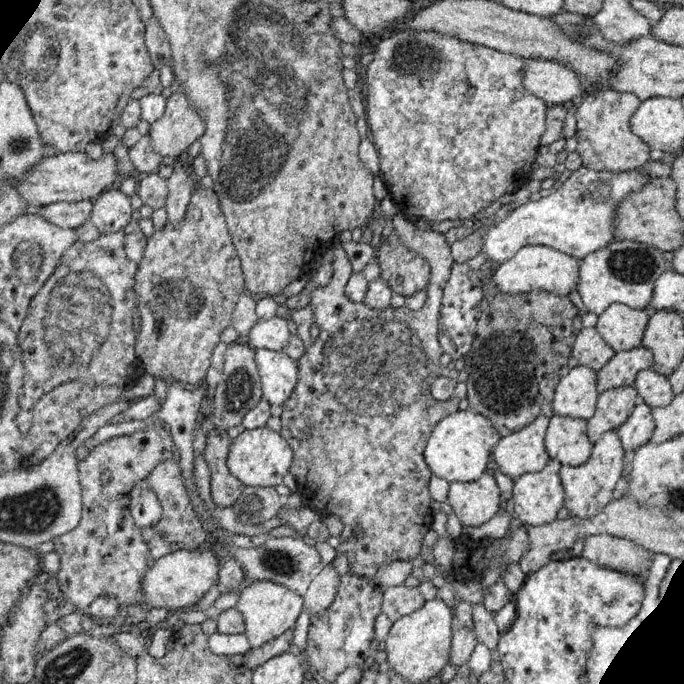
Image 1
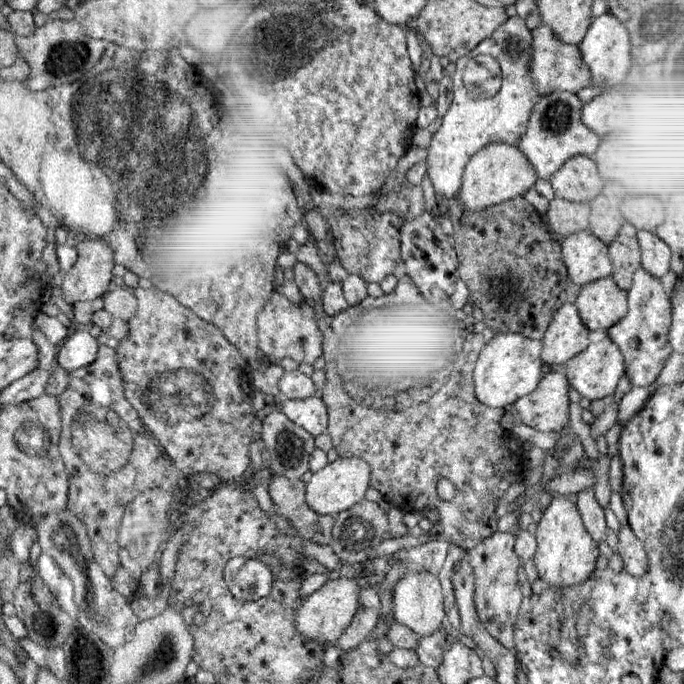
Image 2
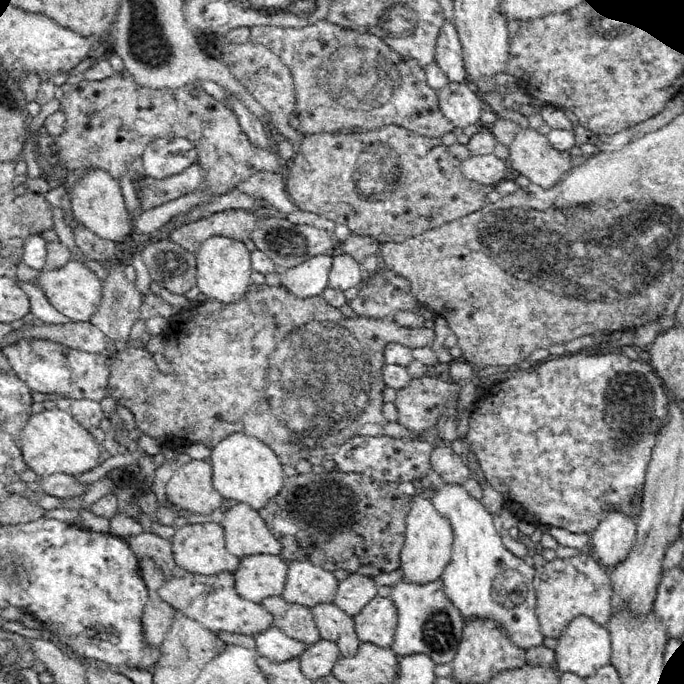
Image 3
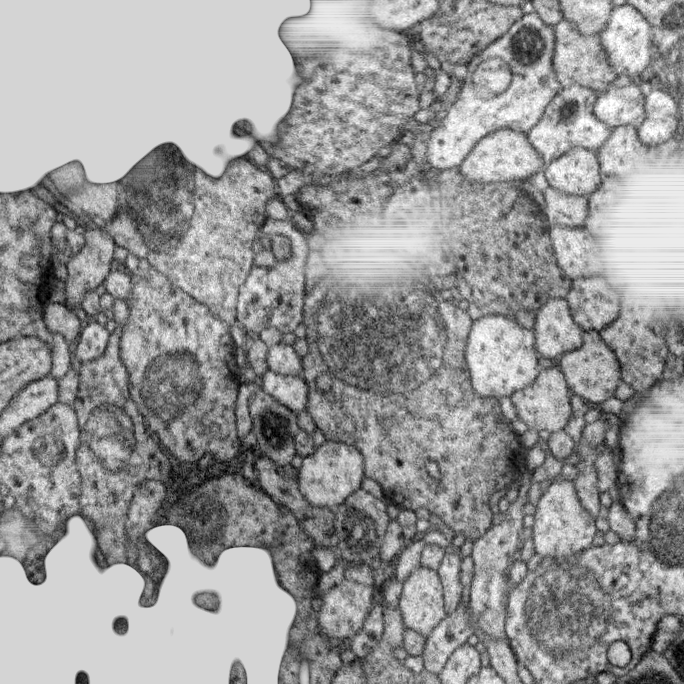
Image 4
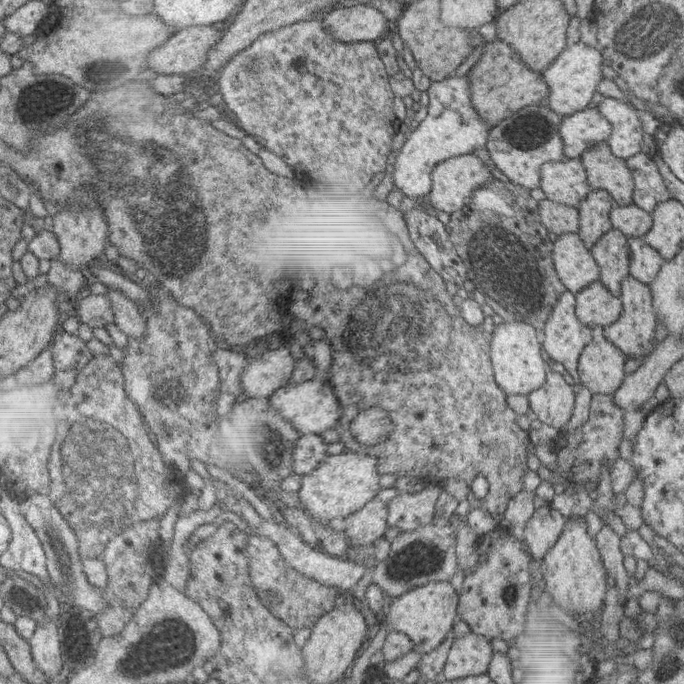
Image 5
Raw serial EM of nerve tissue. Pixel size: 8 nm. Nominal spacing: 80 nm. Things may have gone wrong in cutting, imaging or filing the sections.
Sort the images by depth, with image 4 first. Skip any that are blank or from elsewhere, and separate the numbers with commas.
4, 2, 3, 1, 5

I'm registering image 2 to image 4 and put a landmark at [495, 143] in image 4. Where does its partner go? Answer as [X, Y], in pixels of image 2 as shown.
[493, 153]

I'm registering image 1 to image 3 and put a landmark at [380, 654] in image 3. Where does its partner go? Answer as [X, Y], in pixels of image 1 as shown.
[656, 326]

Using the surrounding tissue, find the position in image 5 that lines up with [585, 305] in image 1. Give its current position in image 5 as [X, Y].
[523, 182]

